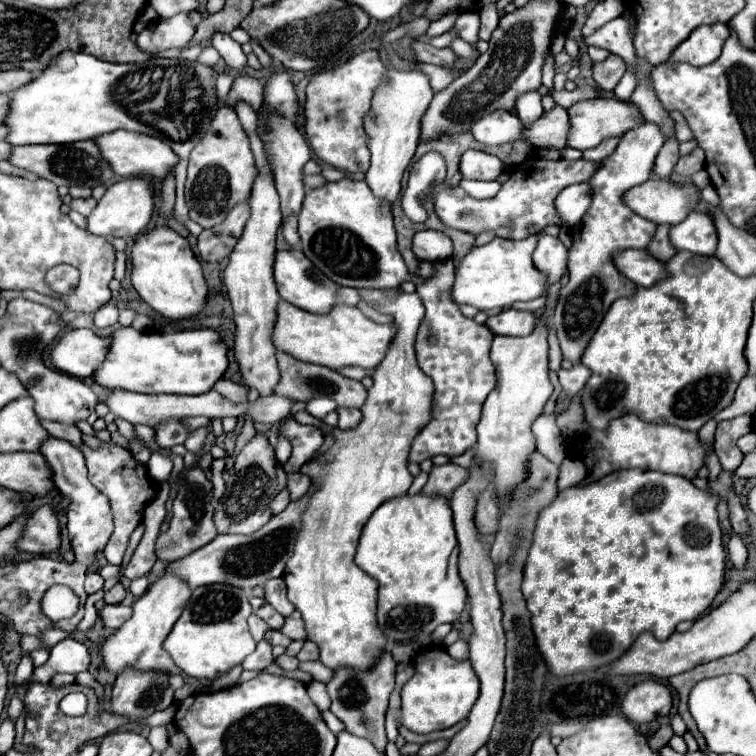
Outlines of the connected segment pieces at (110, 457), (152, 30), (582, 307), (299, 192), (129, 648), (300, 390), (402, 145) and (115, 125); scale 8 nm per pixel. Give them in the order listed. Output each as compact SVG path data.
M103 442L99 448L89 448L87 444L83 444L81 452L87 458L89 482L93 486L97 486L97 490L109 498L111 514L113 514L113 522L115 522L115 530L113 530L103 554L109 564L121 564L129 536L137 528L137 524L143 520L143 512L145 512L145 506L149 504L149 500L153 500L157 496L159 484L149 476L147 466L143 462L139 462L127 448L121 448L113 442Z
M181 12L167 20L157 20L145 26L145 30L137 36L139 48L155 54L167 48L183 48L191 42L195 34L195 24L191 22L189 12Z
M645 122L639 128L627 132L613 150L611 156L607 156L595 174L589 178L593 202L581 222L571 228L573 246L569 250L569 280L559 292L557 308L551 318L551 328L557 332L563 358L571 360L573 364L579 364L583 350L587 348L587 342L591 340L593 332L601 324L605 312L609 306L623 296L635 294L635 284L619 274L619 270L613 264L613 256L619 250L637 248L643 250L651 242L657 224L653 224L647 218L641 218L635 214L627 204L621 200L627 190L633 186L639 186L649 180L655 156L663 144L663 136L659 136L659 128L655 124Z
M259 114L257 132L259 132L259 136L261 136L263 144L265 144L265 150L269 152L269 158L271 158L271 168L273 168L277 192L281 196L281 214L283 214L283 218L289 218L293 214L299 214L301 204L303 204L303 196L305 196L305 188L303 188L303 166L311 158L311 148L309 148L307 140L297 130L297 126L291 124L291 120L283 118L279 114L271 114L267 118Z
M163 574L137 602L133 604L133 616L111 636L105 638L101 654L103 654L103 666L111 674L121 674L127 668L133 670L153 670L163 674L181 674L181 670L173 664L173 660L163 650L163 642L169 636L173 624L181 616L187 600L191 598L191 592L183 580L175 580L175 576Z
M277 352L277 360L279 360L279 370L281 370L281 380L275 386L277 396L285 396L285 398L291 398L291 400L301 400L301 402L305 402L309 398L315 398L315 396L327 396L327 398L333 398L339 408L361 408L367 400L367 390L363 388L361 382L345 378L335 370L323 368L319 364L309 364L309 362L295 360L295 358L291 358L283 352Z
M387 66L387 80L377 88L373 96L373 108L365 120L365 132L369 136L371 150L371 166L365 174L365 180L373 194L381 198L389 208L401 192L401 178L419 144L419 120L431 102L431 96L433 90L427 76L423 76L419 70L399 72L391 66Z
M63 52L63 56L51 60L51 68L47 72L41 72L27 88L19 88L19 92L13 92L11 112L5 120L9 126L7 140L15 146L19 144L69 144L77 140L93 140L97 136L109 134L113 130L133 130L141 134L151 134L151 130L137 130L137 120L143 114L143 108L147 108L145 102L155 102L155 98L161 94L161 100L165 100L163 116L175 122L175 128L179 132L177 138L169 138L161 130L153 130L153 136L167 140L173 148L173 152L181 158L179 166L175 168L176 201L174 206L174 217L183 223L189 219L188 208L185 200L185 172L187 172L187 158L191 148L201 142L201 138L207 134L213 114L219 110L219 102L215 96L213 86L213 68L201 64L201 62L189 62L183 58L149 58L145 62L133 62L133 64L113 64L99 60L85 52Z

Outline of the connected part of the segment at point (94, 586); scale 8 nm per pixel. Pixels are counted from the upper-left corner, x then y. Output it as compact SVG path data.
M89 572L87 578L85 578L85 592L93 594L93 592L97 592L101 588L103 588L103 578L99 576L99 572Z

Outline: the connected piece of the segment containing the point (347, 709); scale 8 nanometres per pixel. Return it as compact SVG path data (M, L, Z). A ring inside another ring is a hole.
M383 650L383 656L367 670L355 668L337 668L333 678L327 682L327 694L331 698L331 712L345 724L345 728L355 734L371 740L375 748L385 750L385 710L389 694L395 688L395 666L397 662L391 656L391 650Z

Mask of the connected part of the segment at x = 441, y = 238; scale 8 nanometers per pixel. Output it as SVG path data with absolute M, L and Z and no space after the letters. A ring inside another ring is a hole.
M425 230L413 236L413 252L423 262L447 260L453 254L453 242L443 232Z

